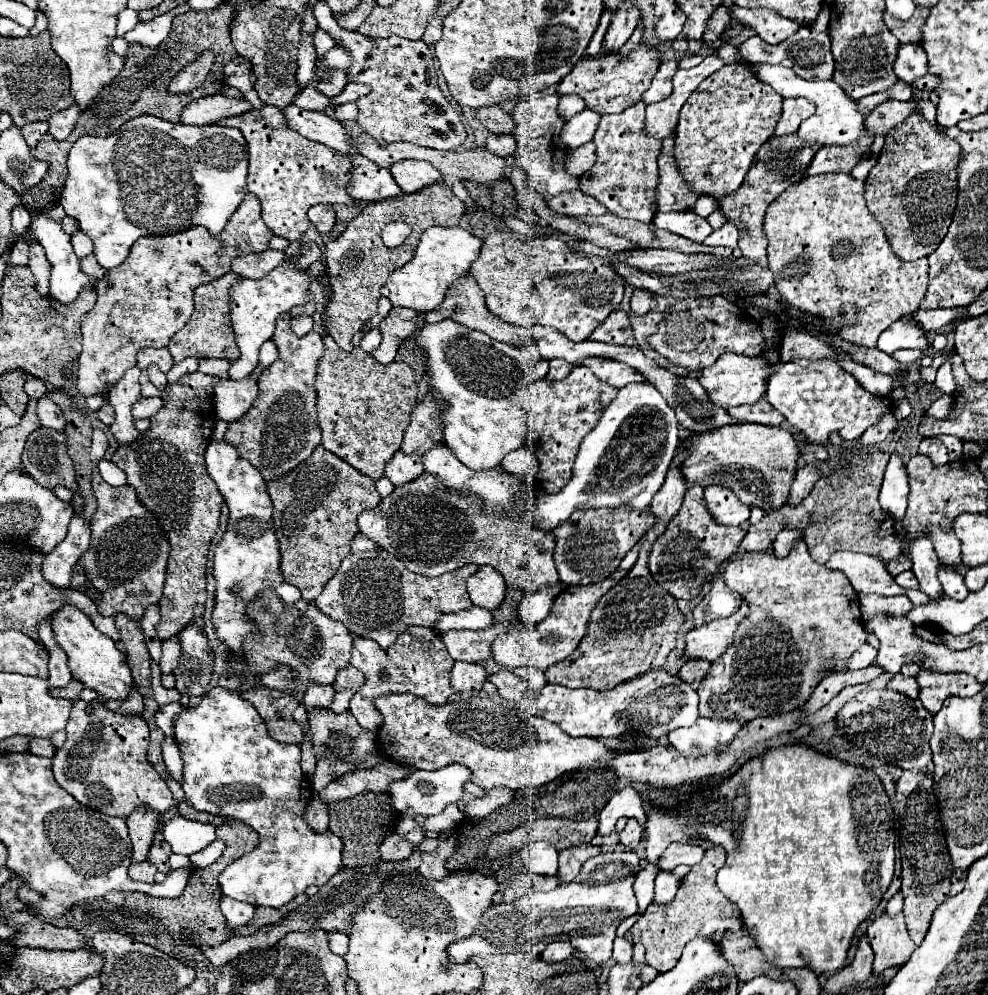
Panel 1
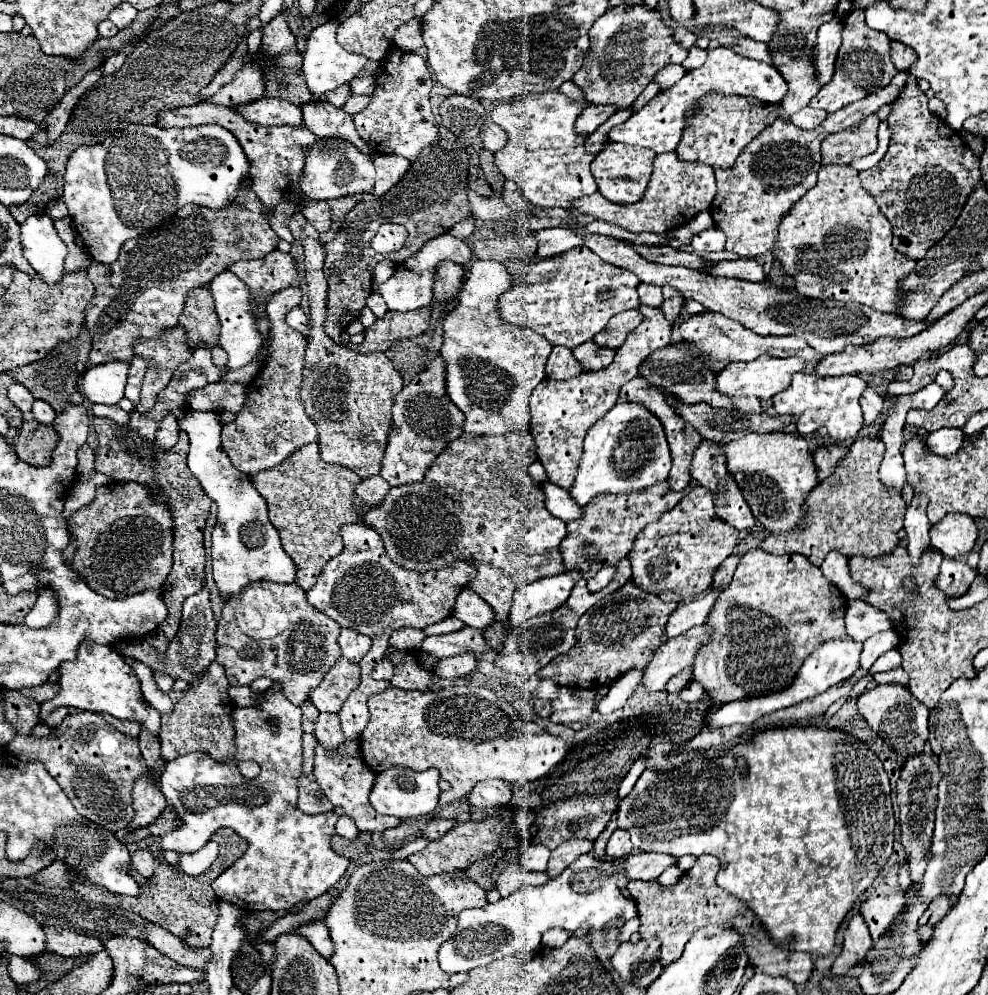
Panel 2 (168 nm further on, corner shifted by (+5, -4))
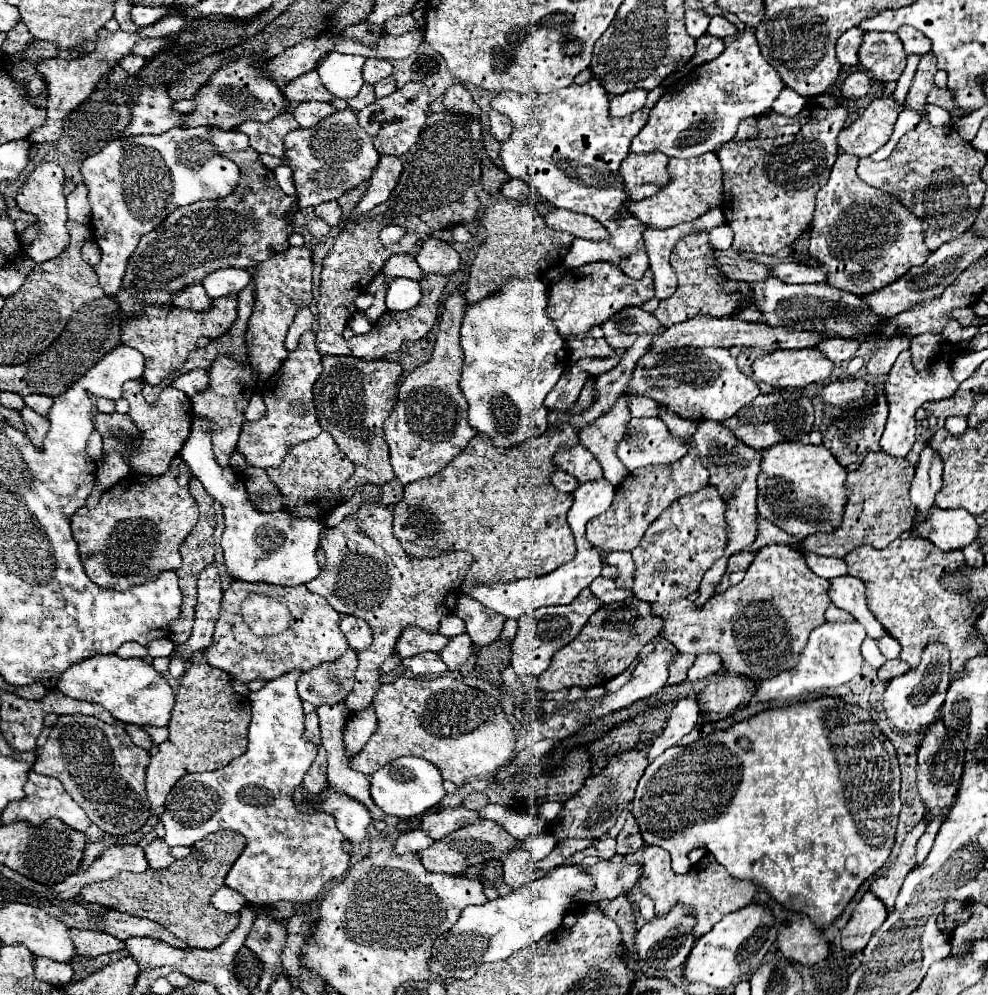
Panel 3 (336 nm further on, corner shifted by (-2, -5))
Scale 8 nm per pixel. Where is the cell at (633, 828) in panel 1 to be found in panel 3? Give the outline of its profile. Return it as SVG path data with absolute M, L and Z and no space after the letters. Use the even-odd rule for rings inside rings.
M627 814L623 830L617 834L617 854L629 856L629 854L639 852L641 848L643 848L643 838L639 834L639 826L637 826L633 814Z

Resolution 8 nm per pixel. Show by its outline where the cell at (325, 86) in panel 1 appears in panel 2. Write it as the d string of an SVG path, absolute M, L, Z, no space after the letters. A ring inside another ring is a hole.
M344 85L344 87L336 89L336 91L326 93L328 103L332 103L334 107L344 107L344 103L348 101L348 97L350 97L350 87L348 87L348 85Z

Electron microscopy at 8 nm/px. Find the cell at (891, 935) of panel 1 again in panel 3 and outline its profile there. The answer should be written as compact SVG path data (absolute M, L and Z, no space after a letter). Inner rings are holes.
M921 820L905 838L901 850L899 850L899 856L897 860L891 864L889 870L885 870L881 876L877 876L875 880L871 880L871 886L869 890L875 892L875 896L879 900L883 900L887 912L893 910L893 904L895 904L895 898L901 890L901 884L905 880L905 876L909 874L909 870L915 866L915 844L917 840L921 838L921 834L925 832L925 826L927 826L927 820Z

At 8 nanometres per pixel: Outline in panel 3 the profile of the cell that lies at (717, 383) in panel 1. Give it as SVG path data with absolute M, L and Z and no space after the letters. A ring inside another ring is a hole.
M815 348L803 350L775 350L753 362L753 376L757 384L773 388L805 388L807 384L827 380L833 362Z

